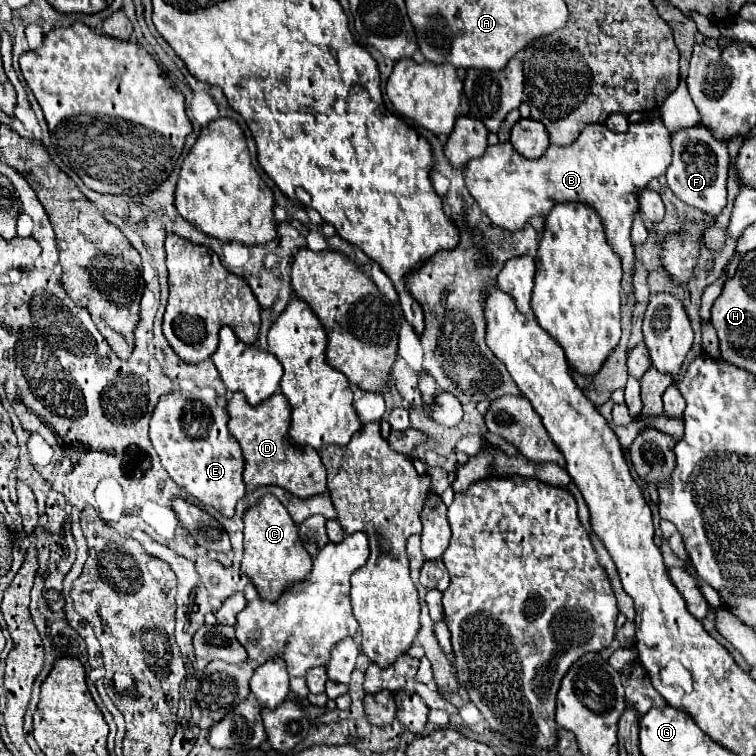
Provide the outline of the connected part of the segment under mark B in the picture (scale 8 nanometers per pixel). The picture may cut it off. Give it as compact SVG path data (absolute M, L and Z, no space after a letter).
M653 119L653 121L643 121L643 123L631 123L627 133L613 133L607 129L607 125L585 127L575 143L571 143L567 147L549 145L547 153L543 153L541 159L525 159L523 155L519 155L515 151L511 141L489 145L483 157L471 159L467 163L465 183L467 183L469 193L475 197L479 207L489 215L489 219L507 231L521 229L529 221L529 217L533 217L537 213L547 215L555 203L581 201L581 203L595 207L603 219L609 243L613 245L613 249L619 253L619 257L623 261L623 271L625 271L623 299L625 299L627 293L633 291L631 269L635 265L635 251L631 245L631 225L633 225L633 215L639 209L637 195L643 187L647 187L647 183L653 177L663 175L669 165L671 165L671 135L659 119Z

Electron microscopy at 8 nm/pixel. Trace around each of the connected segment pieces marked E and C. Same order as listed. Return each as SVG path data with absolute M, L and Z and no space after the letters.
M211 387L193 389L191 393L169 391L159 399L159 405L153 411L149 435L151 435L151 443L157 451L157 455L161 459L161 465L165 467L169 477L179 487L183 487L189 495L197 497L201 503L215 507L217 511L221 511L221 515L233 517L237 501L245 495L245 483L243 483L245 459L243 459L237 439L227 429L227 419L229 419L227 409L223 405L219 405L217 393Z
M263 495L257 505L249 507L243 515L243 523L245 553L241 559L241 571L255 583L261 597L275 601L287 585L301 583L309 575L313 559L301 545L297 525L275 495Z

